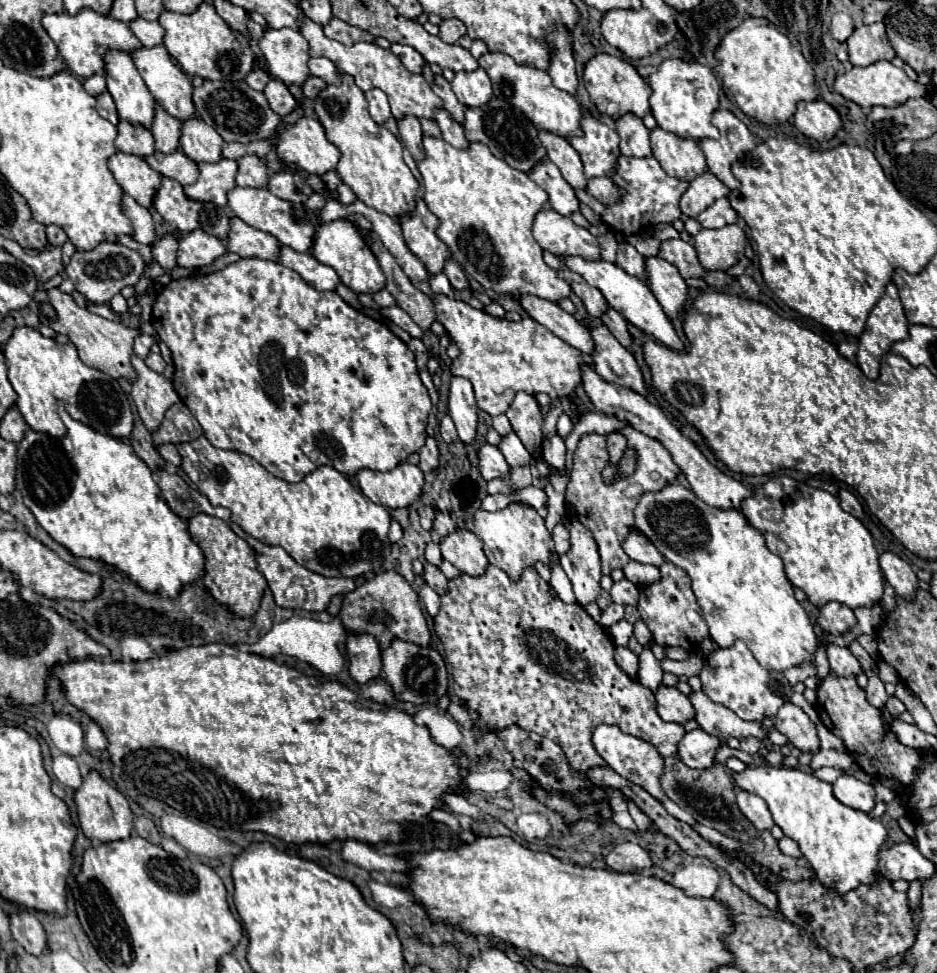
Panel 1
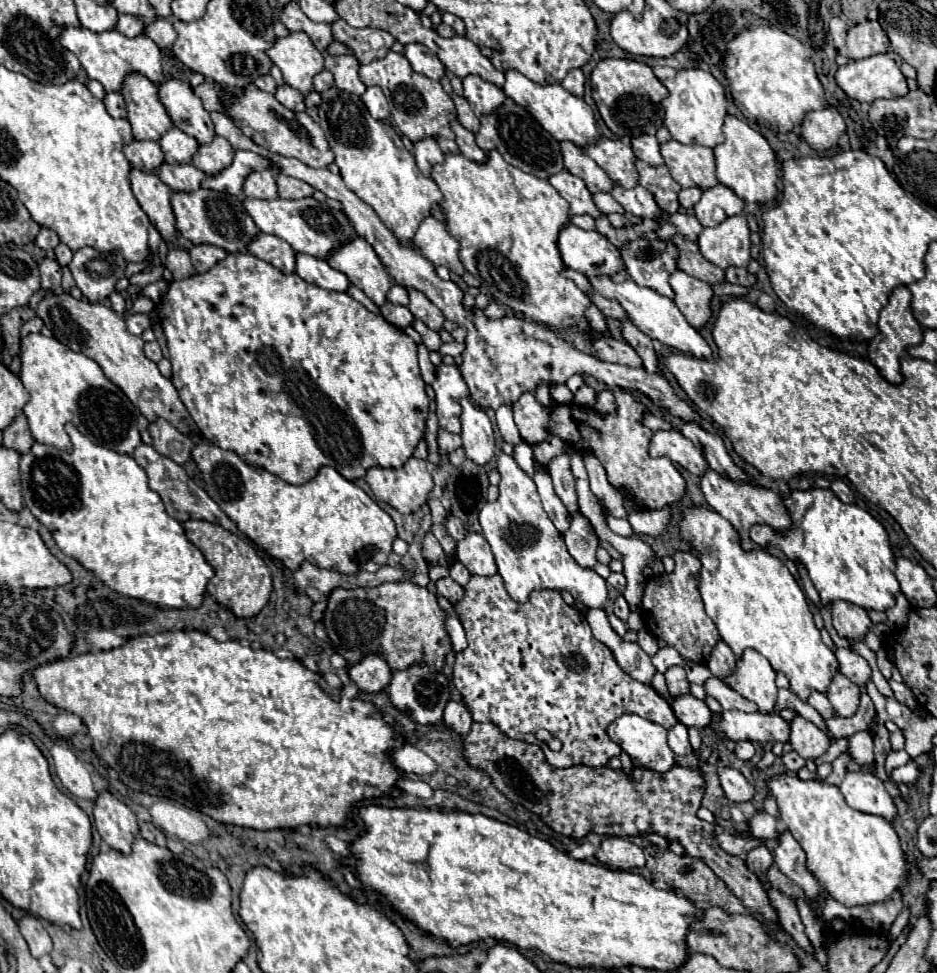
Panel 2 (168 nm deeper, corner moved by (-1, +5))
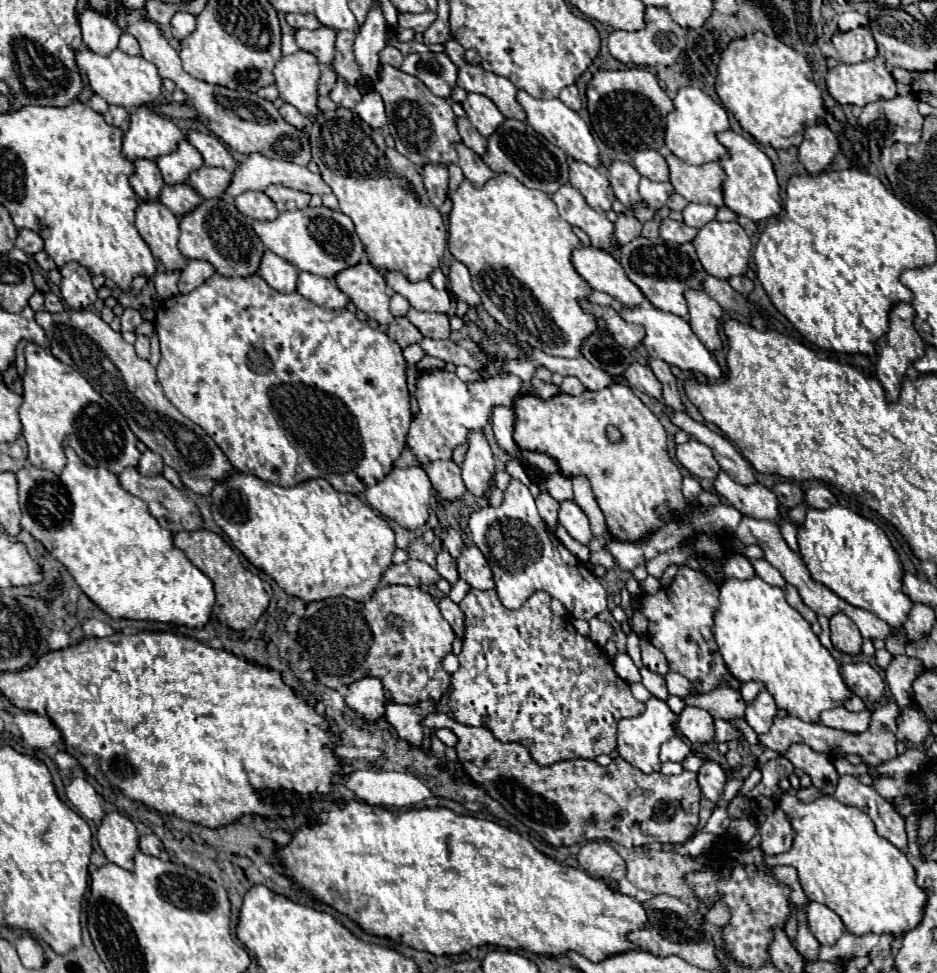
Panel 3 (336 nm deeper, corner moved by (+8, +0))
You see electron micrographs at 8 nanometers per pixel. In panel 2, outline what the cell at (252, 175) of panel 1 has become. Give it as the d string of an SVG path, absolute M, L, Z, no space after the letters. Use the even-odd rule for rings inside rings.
M269 169L253 171L243 183L243 193L253 199L275 199L277 185L275 185L273 173Z

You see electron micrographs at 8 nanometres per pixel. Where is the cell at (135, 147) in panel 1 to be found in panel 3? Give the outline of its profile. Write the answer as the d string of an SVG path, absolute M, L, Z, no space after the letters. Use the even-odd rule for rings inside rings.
M136 160L134 162L136 172L130 178L132 190L138 194L138 198L146 202L158 202L162 188L166 186L156 162L152 160Z

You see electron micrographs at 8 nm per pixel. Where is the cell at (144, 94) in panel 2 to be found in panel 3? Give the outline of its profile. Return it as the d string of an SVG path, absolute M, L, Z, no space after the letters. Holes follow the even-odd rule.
M138 106L132 116L130 116L130 130L124 134L124 146L122 146L122 154L124 158L128 158L130 162L136 160L156 160L164 154L172 154L178 148L178 142L184 140L182 130L166 116L152 116L152 112L148 112L148 106Z

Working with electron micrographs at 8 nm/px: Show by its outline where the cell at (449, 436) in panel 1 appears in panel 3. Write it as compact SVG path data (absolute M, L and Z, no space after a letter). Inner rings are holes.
M438 460L436 464L428 464L428 468L424 468L424 472L432 480L432 486L442 500L456 502L456 500L464 498L466 488L464 488L464 482L460 478L458 464Z

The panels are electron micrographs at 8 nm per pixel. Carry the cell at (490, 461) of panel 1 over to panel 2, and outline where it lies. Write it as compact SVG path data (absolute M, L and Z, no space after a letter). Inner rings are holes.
M507 453L497 457L497 471L501 473L499 499L483 505L479 523L487 543L491 545L499 575L503 577L509 595L523 603L535 589L567 589L585 607L603 607L607 599L605 579L601 579L595 571L581 571L581 567L573 563L563 535L555 529L541 507L533 479L527 477L515 459Z

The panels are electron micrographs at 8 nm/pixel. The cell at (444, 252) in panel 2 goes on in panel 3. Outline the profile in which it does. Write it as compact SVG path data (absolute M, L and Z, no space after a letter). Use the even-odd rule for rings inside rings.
M454 262L452 266L450 266L450 276L448 276L448 280L450 280L450 290L460 298L460 300L464 300L468 306L480 306L482 302L480 302L480 296L474 292L474 288L472 288L472 280L470 280L470 272L468 272L468 268L462 264L462 262Z

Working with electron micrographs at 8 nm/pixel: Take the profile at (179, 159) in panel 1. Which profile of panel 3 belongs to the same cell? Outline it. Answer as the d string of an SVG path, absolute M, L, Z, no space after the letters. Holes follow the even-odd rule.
M176 184L176 186L164 186L160 202L172 214L176 214L176 218L182 218L184 214L192 212L202 202L202 198L188 184Z

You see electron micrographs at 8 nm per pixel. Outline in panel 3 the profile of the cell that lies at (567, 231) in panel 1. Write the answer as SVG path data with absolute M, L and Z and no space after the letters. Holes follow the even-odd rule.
M580 246L572 254L572 262L576 272L590 284L590 288L610 294L622 306L636 308L646 302L642 290L634 282L630 282L624 268L612 254L592 246Z

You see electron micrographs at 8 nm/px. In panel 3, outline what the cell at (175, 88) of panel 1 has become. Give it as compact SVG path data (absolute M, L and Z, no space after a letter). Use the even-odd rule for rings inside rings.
M192 132L192 134L188 134L188 142L194 144L200 150L206 166L226 168L230 174L238 168L238 162L234 160L234 156L228 152L228 148L216 136L202 134L202 132Z

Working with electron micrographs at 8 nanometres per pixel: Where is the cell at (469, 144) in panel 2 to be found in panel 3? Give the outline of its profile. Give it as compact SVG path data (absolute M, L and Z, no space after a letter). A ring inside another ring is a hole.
M456 144L456 152L458 152L458 166L464 172L464 178L470 180L476 188L482 188L490 178L494 178L496 174L482 162L482 158L472 152L470 148L466 148L464 144Z

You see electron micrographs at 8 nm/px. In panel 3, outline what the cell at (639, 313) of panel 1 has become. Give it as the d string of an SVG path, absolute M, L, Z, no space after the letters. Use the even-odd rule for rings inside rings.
M644 302L640 308L620 308L620 314L624 316L624 320L634 322L634 324L642 324L646 328L646 338L642 344L646 346L646 350L652 358L664 360L670 366L678 366L684 372L700 372L708 380L718 380L722 376L722 368L718 366L716 358L706 350L706 346L692 332L690 324L686 320L682 320L680 316L660 312L650 302Z

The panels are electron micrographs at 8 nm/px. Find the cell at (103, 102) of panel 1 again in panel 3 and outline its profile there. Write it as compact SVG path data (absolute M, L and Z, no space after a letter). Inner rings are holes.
M110 106L108 112L104 114L104 120L110 124L110 126L116 126L120 128L122 132L128 130L130 126L130 112L126 108L120 108L120 106Z

